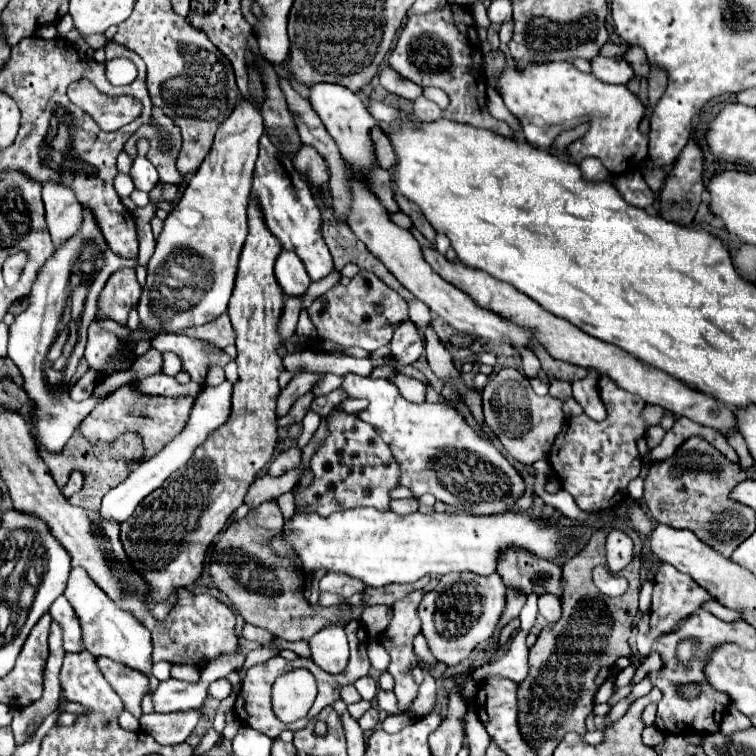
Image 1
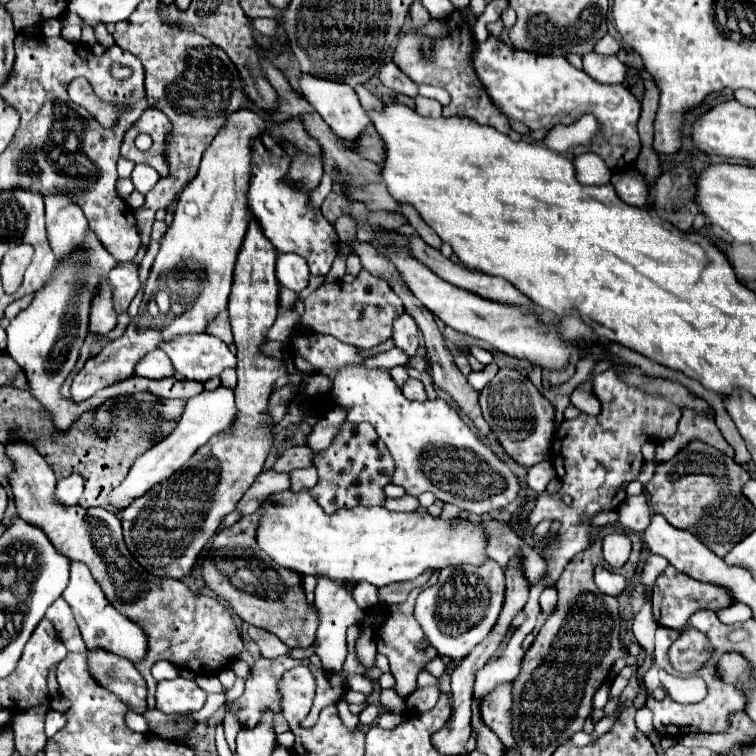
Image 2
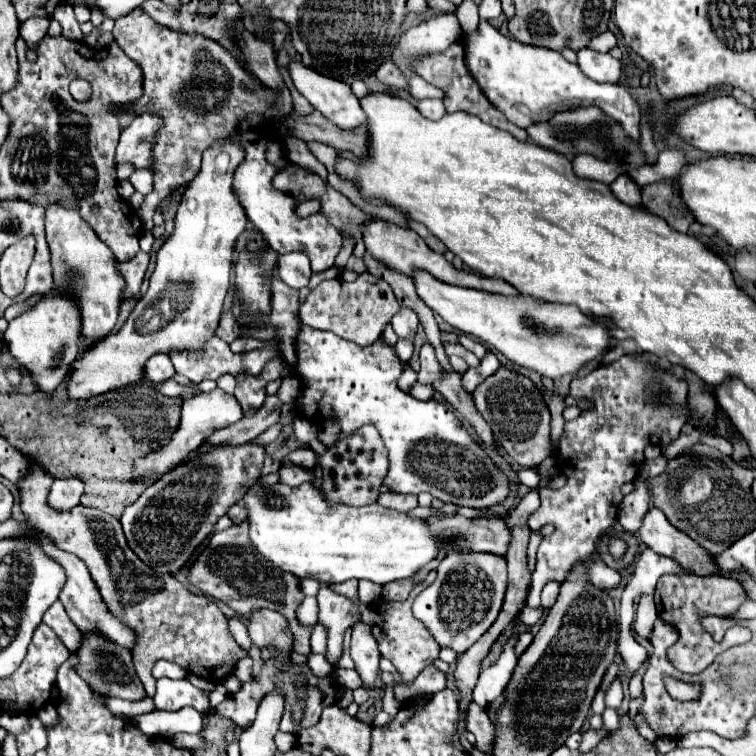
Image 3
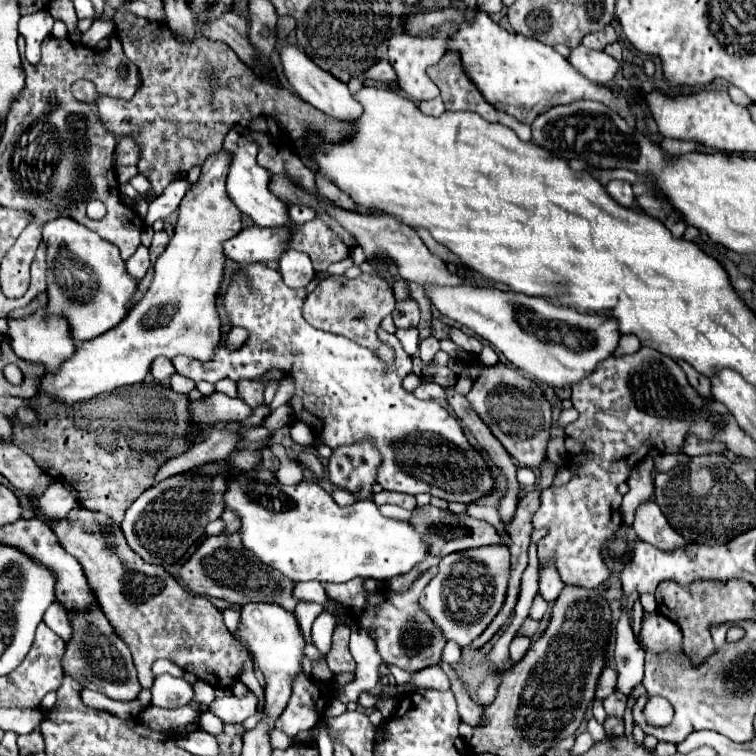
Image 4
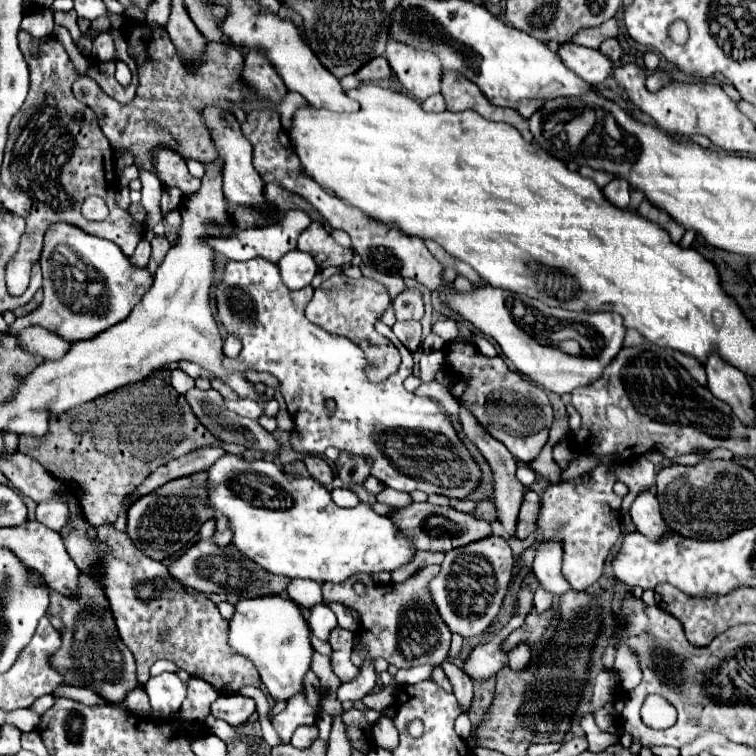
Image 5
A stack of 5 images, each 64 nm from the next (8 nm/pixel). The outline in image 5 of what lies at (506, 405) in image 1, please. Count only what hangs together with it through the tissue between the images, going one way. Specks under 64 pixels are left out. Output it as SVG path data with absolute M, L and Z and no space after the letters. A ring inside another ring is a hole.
M452 342L448 346L446 362L450 374L466 384L466 392L462 394L460 400L478 418L478 422L498 442L502 442L516 460L526 464L536 460L542 446L548 440L548 430L554 420L546 392L538 384L532 384L520 374L510 372L500 356L484 358L468 342Z

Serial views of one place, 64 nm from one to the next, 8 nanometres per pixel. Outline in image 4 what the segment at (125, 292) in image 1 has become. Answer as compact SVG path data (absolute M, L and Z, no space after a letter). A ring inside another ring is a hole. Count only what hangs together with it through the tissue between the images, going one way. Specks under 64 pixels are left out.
M140 246L140 248L136 250L136 254L134 254L132 258L126 260L126 272L132 274L136 282L140 282L140 280L144 278L148 266L150 266L150 260L148 260L148 248L144 248L144 246Z

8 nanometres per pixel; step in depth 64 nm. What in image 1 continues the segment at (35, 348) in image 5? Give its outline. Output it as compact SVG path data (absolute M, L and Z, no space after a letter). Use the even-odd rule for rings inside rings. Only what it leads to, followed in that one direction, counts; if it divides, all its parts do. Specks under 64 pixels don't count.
M88 208L82 210L82 216L84 216L84 220L82 220L82 226L76 232L76 236L70 236L68 242L64 242L60 248L56 248L54 254L40 268L38 278L36 278L36 282L30 290L30 296L28 296L28 308L22 314L18 314L14 324L10 326L8 356L14 360L14 364L22 372L22 378L24 378L22 388L28 392L28 396L32 398L32 404L34 404L34 416L32 416L34 434L32 434L32 438L36 442L36 448L44 448L46 452L52 452L52 454L62 452L62 448L66 446L66 442L70 440L70 436L74 434L78 424L100 402L94 395L87 398L86 402L74 402L70 398L70 394L66 392L66 382L52 386L46 376L46 368L44 368L46 356L50 352L50 346L54 344L54 340L60 334L58 324L62 322L64 312L68 310L68 306L72 306L72 292L78 286L82 288L82 292L86 292L80 322L76 328L78 342L76 342L72 354L68 356L68 366L78 366L78 362L84 354L86 330L96 314L96 300L98 300L100 290L104 288L104 284L112 272L116 272L120 268L130 268L130 266L136 268L136 260L120 258L108 248L102 232L100 232L100 226L96 224L96 218L92 216L92 212L88 212ZM154 374L154 376L148 376L148 378L140 380L138 386L140 386L142 392L148 392L148 394L160 394L160 396L178 396L178 394L190 394L190 396L196 396L198 390L200 390L200 384L196 384L196 382L190 382L190 384L178 384L172 376L166 376L166 374Z

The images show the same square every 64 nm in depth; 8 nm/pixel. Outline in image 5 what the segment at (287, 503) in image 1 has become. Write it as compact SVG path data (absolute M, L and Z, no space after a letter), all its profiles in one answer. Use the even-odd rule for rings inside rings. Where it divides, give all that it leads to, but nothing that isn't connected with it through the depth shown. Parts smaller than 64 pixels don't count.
M192 388L190 392L186 392L186 400L188 400L188 404L192 406L194 414L198 416L198 420L200 420L214 436L218 436L222 442L236 442L236 444L246 446L248 450L262 450L262 452L272 452L272 454L278 454L278 452L280 452L280 444L272 438L272 434L270 434L268 430L264 430L264 428L258 424L258 420L242 418L242 416L236 416L234 412L224 412L220 392L216 392L216 390L204 392L204 390Z

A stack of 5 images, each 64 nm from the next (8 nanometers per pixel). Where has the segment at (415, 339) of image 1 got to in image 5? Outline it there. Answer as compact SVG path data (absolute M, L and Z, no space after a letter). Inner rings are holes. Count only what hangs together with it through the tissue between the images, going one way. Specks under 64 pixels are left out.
M406 288L394 298L396 320L420 320L424 314L424 302L418 290Z

